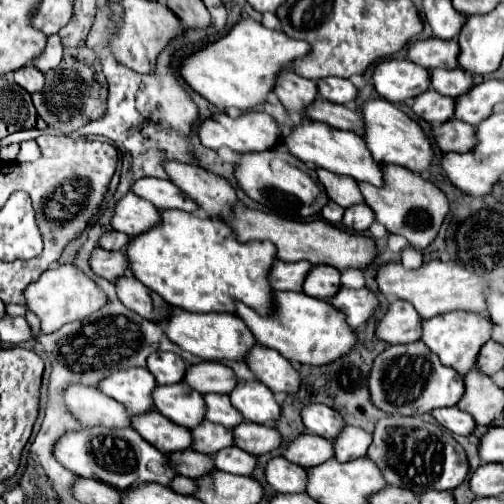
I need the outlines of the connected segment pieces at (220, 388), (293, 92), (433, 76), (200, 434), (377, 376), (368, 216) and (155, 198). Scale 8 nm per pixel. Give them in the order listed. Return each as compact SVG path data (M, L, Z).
M202 361L202 363L190 365L186 369L184 381L200 395L230 393L238 383L238 379L230 367L226 367L222 363L214 363L214 361Z
M282 71L278 81L276 81L276 87L274 87L274 93L278 95L280 103L286 107L286 111L290 113L298 113L302 119L308 119L304 117L304 109L314 101L318 99L318 89L316 89L316 81L310 81L310 79L304 79L300 75L292 75L292 71Z
M432 69L430 71L430 81L432 89L438 91L440 95L448 97L460 97L468 93L468 89L474 87L472 83L472 73L464 69Z
M204 421L202 425L198 425L196 429L190 431L192 433L192 449L198 453L218 453L220 449L232 447L234 439L232 439L232 429L226 429L224 425L216 425L210 421Z
M416 341L412 345L390 345L376 357L370 373L370 395L372 403L386 413L422 415L438 407L454 407L464 395L464 381L454 369L444 367L422 341Z
M362 203L362 205L352 205L352 207L348 207L346 213L344 213L344 227L350 229L350 231L362 233L362 231L366 231L374 221L376 221L376 217L374 217L372 209L370 209L366 203Z
M138 179L132 193L154 203L158 209L180 209L198 213L198 205L168 179Z

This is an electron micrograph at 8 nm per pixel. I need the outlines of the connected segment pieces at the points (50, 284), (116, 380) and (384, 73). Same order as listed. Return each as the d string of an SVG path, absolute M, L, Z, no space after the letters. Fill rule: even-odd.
M74 265L50 267L48 271L42 273L38 281L28 285L24 295L26 295L26 307L32 309L42 321L42 333L52 333L66 323L82 321L106 305L106 295L102 293L102 289L80 269L74 269Z
M132 367L114 371L98 385L98 389L122 403L130 415L148 413L154 409L152 389L156 389L156 379L152 377L152 373L148 373L148 369Z
M408 59L380 61L372 79L378 95L392 103L406 103L430 87L428 69Z

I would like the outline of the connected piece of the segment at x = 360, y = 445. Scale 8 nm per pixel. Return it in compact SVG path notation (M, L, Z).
M344 427L344 431L338 435L334 443L336 459L338 461L352 461L358 457L366 457L368 445L372 443L372 435L360 427Z

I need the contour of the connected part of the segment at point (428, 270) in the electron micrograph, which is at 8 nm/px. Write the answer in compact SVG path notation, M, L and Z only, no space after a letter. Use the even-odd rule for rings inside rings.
M428 261L420 269L408 271L400 263L388 263L378 269L376 275L380 291L388 299L404 299L414 305L414 309L420 313L422 319L436 317L440 313L448 313L454 309L484 313L484 293L488 287L488 281L482 277L476 277L476 273L470 273L462 265L456 265L454 261Z

